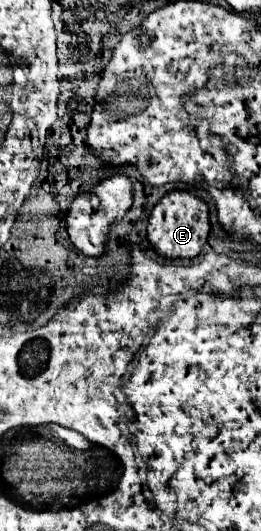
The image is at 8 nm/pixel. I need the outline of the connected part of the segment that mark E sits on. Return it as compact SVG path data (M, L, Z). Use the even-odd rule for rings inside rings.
M170 192L160 200L158 206L154 206L146 236L150 244L154 246L156 254L160 254L162 258L166 260L190 258L192 260L202 252L208 232L210 232L208 206L200 198L192 196L190 192Z

